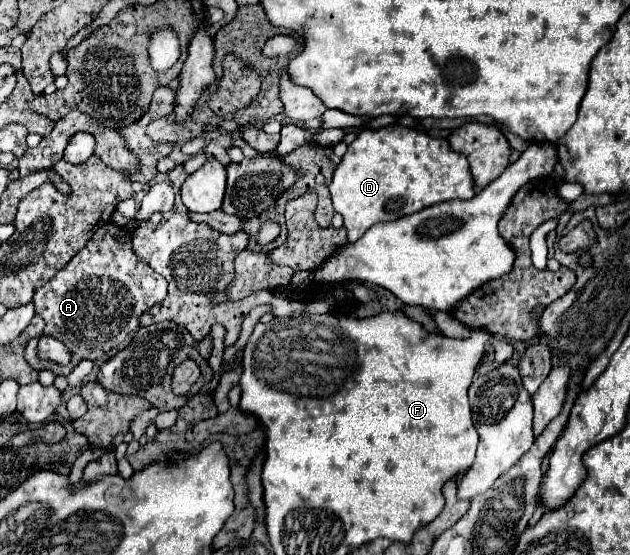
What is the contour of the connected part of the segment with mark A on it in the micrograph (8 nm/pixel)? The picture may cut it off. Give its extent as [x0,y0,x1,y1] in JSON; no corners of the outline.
[25,223,167,377]

